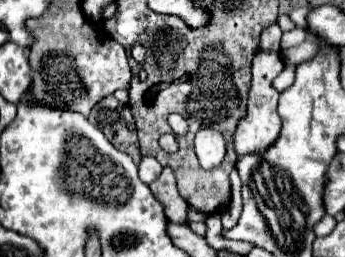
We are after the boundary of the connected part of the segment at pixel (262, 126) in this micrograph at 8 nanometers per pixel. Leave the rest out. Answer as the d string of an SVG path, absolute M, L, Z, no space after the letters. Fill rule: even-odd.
M257 50L253 56L253 80L251 80L251 90L249 90L249 102L247 102L247 114L245 118L241 118L231 134L233 138L233 148L235 152L241 154L249 154L249 152L261 152L265 148L269 148L279 130L281 130L281 118L277 114L277 100L279 100L279 92L273 88L273 80L279 76L279 72L283 70L283 60L277 52L269 52L269 50Z

